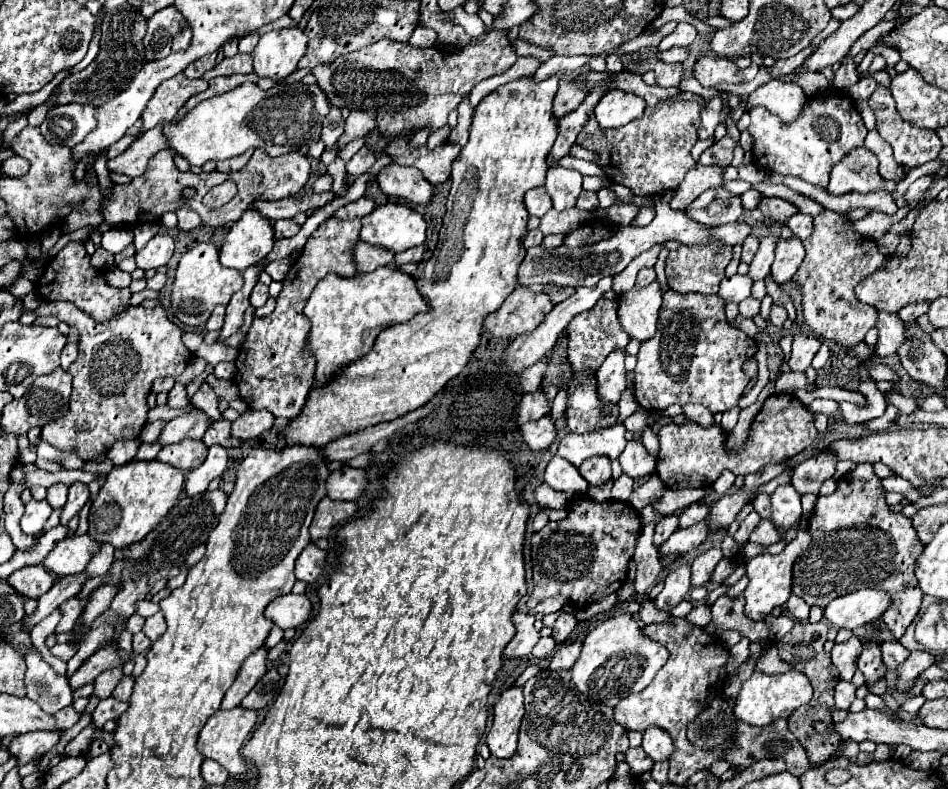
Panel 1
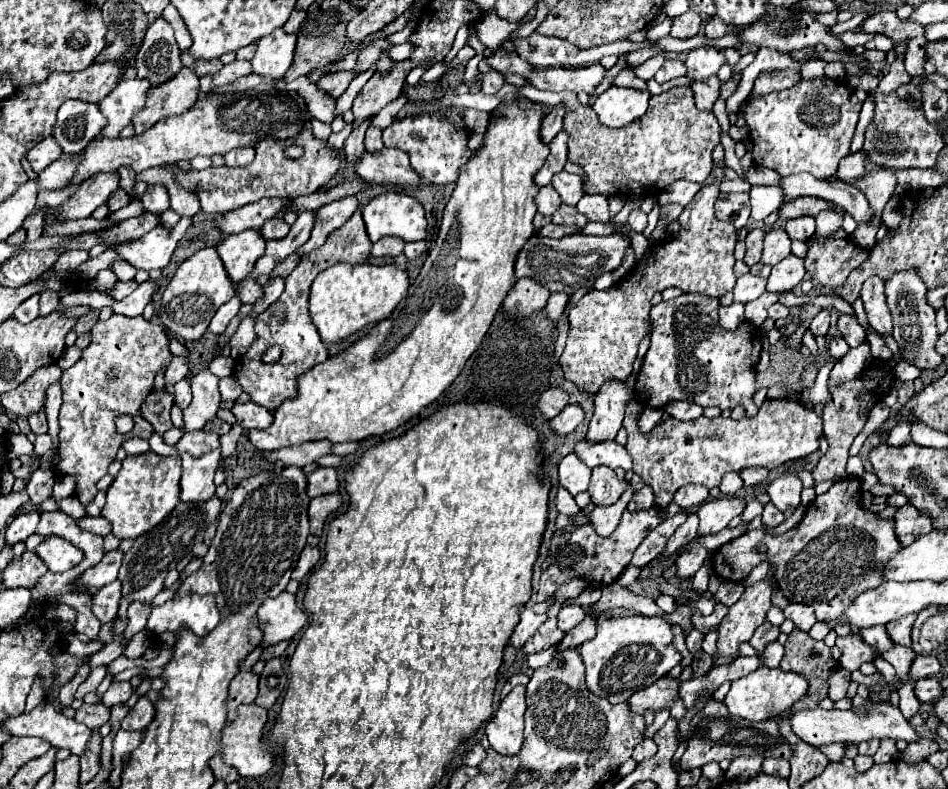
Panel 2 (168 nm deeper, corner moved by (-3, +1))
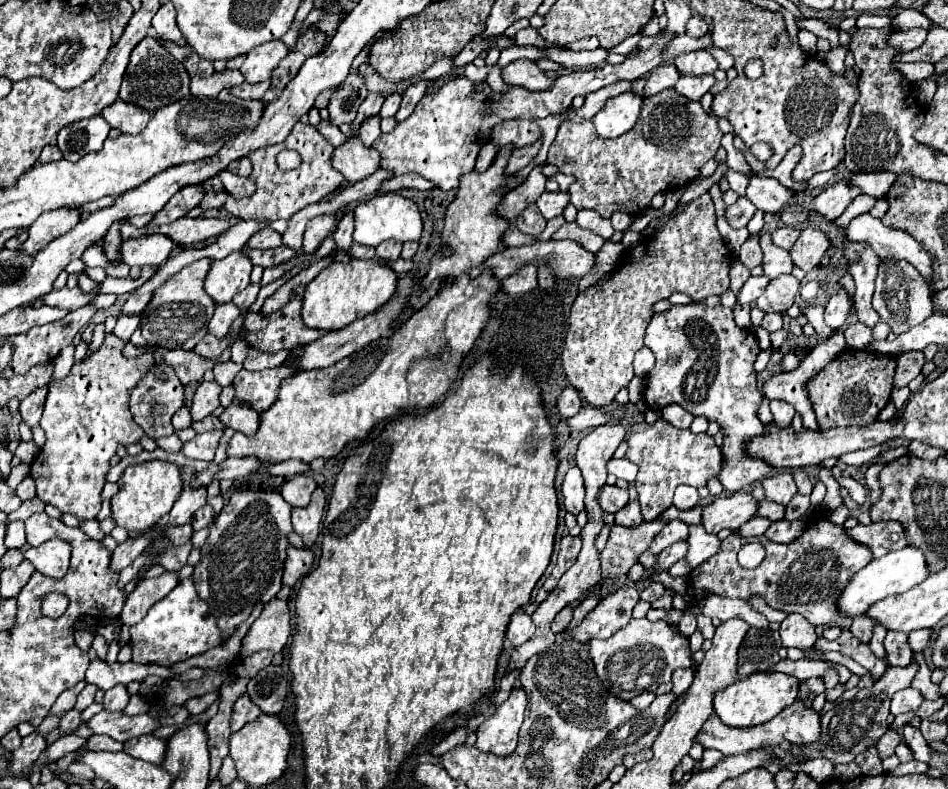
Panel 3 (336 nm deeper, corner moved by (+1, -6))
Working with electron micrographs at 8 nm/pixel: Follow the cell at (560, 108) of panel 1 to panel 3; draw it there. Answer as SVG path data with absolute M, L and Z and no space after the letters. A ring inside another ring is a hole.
M541 139L537 143L533 143L533 147L527 145L527 147L521 147L521 149L513 149L511 157L509 157L509 163L505 167L505 175L513 175L519 169L523 169L525 165L529 165L533 161L533 157L537 155L539 147L541 147Z

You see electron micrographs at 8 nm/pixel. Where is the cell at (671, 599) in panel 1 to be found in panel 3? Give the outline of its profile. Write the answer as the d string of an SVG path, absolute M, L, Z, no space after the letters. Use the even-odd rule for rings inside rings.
M691 525L689 527L689 551L687 551L687 561L691 565L691 569L695 569L697 565L701 565L703 561L707 561L709 557L713 557L719 551L719 537L713 533L707 533L703 525Z

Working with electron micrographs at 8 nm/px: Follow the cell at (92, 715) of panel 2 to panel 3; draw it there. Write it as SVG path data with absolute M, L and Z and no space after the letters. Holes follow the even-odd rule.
M101 711L93 719L89 719L89 727L93 729L93 733L109 735L115 741L125 743L131 737L139 737L139 735L153 733L159 727L159 721L153 719L147 713L131 717L131 715L125 715L121 711L117 711L117 713Z

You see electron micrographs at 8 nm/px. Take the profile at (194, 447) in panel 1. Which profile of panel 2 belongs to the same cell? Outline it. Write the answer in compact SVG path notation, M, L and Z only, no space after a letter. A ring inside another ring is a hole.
M205 430L183 434L183 438L175 444L175 450L187 452L191 456L205 456L213 452L215 448L219 448L219 436Z

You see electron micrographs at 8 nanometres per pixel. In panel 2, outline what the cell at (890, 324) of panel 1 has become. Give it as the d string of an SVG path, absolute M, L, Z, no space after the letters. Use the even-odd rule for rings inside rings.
M873 276L865 282L865 286L861 288L861 300L865 304L865 312L867 312L867 320L869 324L875 328L875 332L879 334L891 334L893 330L893 322L889 316L889 308L885 304L885 292L883 292L883 282L881 278Z

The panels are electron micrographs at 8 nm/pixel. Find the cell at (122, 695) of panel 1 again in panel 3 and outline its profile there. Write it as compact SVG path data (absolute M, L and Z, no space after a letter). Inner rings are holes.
M115 685L105 691L103 705L107 711L123 711L127 707L127 703L129 703L129 693L123 685Z

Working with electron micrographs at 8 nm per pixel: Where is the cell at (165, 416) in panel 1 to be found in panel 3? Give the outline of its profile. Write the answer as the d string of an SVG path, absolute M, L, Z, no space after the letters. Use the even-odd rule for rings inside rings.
M165 361L161 363L153 363L151 369L143 375L143 379L137 383L137 387L131 391L129 397L129 407L133 413L135 423L151 437L151 439L159 439L159 437L167 437L173 435L175 429L171 425L171 417L175 415L177 409L183 407L183 385L177 379L173 367Z

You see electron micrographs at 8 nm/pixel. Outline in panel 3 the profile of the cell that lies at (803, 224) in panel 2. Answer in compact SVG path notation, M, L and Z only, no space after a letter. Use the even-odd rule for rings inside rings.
M781 227L781 229L775 229L771 235L773 235L773 243L781 249L791 249L793 243L797 241L799 237L799 229L793 229L793 227Z

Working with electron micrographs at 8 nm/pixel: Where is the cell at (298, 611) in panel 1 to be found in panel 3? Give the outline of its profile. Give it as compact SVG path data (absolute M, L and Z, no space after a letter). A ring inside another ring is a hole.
M271 599L265 605L259 619L251 625L249 633L245 635L239 657L247 657L253 651L261 649L271 649L279 653L285 647L289 635L291 635L291 615L287 601Z

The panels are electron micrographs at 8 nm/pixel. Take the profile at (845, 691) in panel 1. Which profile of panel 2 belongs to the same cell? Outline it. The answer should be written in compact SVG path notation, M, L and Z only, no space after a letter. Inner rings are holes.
M843 668L833 672L833 676L829 678L829 698L835 702L835 700L841 700L847 696L847 688L849 688L849 682L851 682L851 676L849 672L845 672Z

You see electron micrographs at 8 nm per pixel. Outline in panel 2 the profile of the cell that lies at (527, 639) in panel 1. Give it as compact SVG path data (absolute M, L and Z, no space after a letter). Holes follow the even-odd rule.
M523 606L519 610L519 616L521 616L521 620L519 620L519 624L517 624L517 628L515 628L515 632L513 632L511 640L509 640L509 644L513 648L517 648L517 650L521 650L525 646L525 642L537 632L537 628L547 620L547 614L535 614L527 606Z

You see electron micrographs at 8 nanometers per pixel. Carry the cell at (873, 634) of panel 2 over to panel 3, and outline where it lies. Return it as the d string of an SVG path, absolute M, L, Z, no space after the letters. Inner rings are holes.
M859 615L853 619L851 623L851 633L861 641L861 643L869 643L871 635L873 635L873 621L867 615Z

